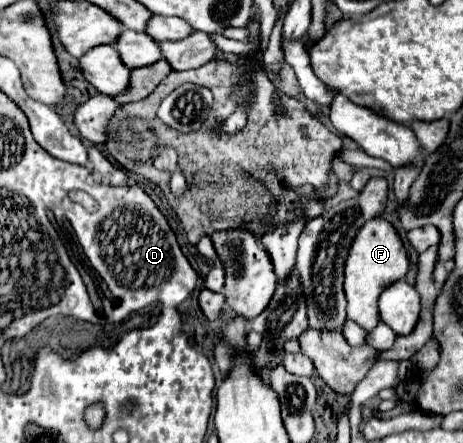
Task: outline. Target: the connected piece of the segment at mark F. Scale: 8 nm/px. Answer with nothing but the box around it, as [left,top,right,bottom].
[345,217,409,329]

